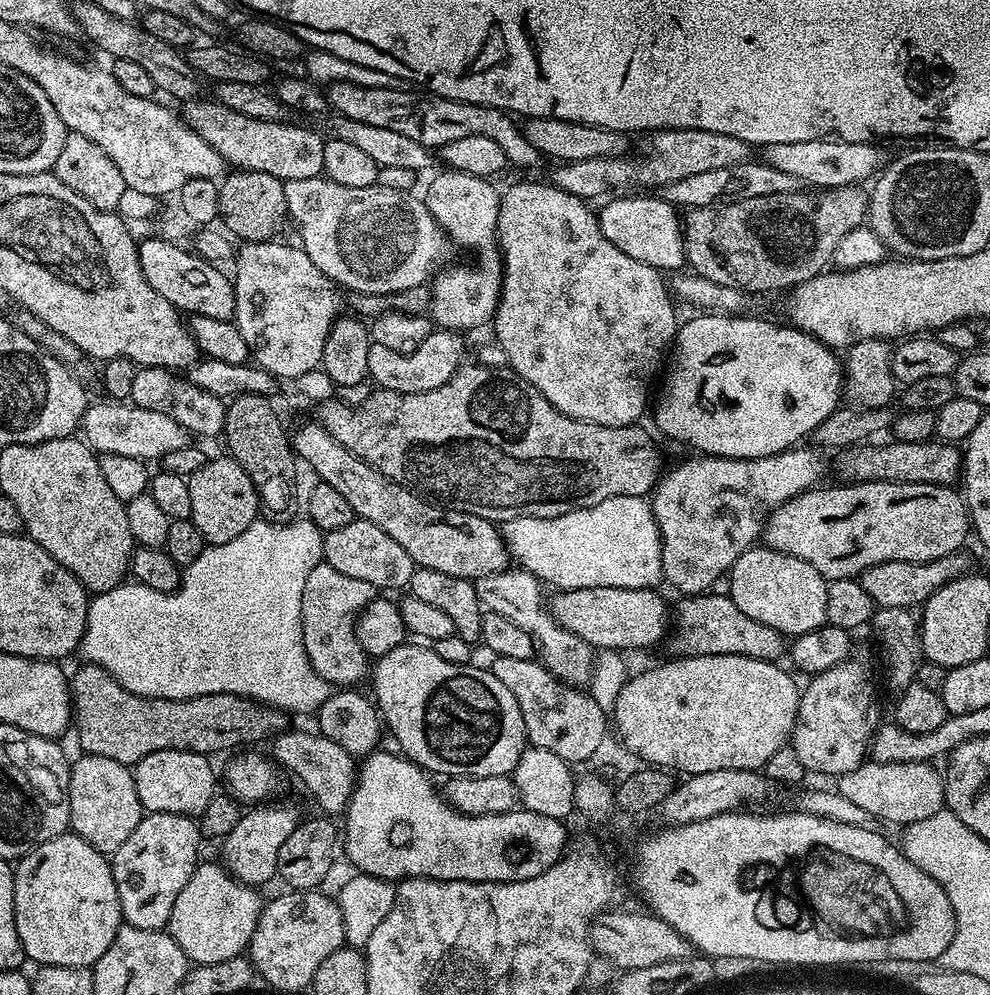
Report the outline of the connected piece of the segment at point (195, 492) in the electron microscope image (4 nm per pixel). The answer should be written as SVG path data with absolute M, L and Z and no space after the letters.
M223 455L217 460L205 459L204 465L198 470L194 470L192 476L187 477L190 486L191 522L202 534L205 545L221 544L230 542L230 538L238 538L238 534L242 534L242 530L246 530L246 526L250 526L258 519L258 513L261 511L260 499L248 472L242 470L240 463L233 460L231 455Z

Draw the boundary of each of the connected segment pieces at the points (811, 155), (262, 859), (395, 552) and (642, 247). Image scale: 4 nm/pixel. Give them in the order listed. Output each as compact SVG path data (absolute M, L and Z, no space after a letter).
M825 138L822 140L807 140L806 142L778 142L777 144L769 144L763 149L763 163L774 166L774 170L782 170L786 174L793 175L794 178L800 180L801 185L811 186L816 190L835 190L837 188L845 188L850 184L857 186L863 185L863 180L871 181L885 167L884 152L875 143L869 142L846 142L845 140L837 140L835 138Z
M276 804L271 806L252 806L252 808L243 813L238 822L238 826L234 826L234 830L230 830L230 834L225 836L222 841L224 847L224 857L222 863L228 869L228 873L236 880L241 880L244 884L253 886L261 886L268 879L276 876L276 863L278 862L278 850L282 850L282 842L286 842L286 838L290 838L290 834L294 834L294 830L300 825L302 813L296 808L291 808L288 804Z
M359 518L346 522L346 526L338 526L338 530L324 533L324 559L323 563L334 566L349 578L359 578L362 582L370 582L378 590L384 588L407 589L410 574L414 574L416 563L386 534L386 530L378 530L374 522L366 522Z
M628 194L612 198L617 200L609 199L609 204L599 209L602 234L606 234L606 238L610 238L610 242L622 250L622 254L630 254L630 258L638 258L638 262L646 262L646 266L654 266L661 273L672 274L683 269L686 264L683 229L676 205L656 194L624 195Z

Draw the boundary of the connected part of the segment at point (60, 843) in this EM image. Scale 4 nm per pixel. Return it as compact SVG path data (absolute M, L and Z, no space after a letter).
M69 830L21 856L15 861L12 877L14 922L18 926L18 938L24 947L24 955L29 961L33 960L33 965L91 969L98 958L106 954L122 927L124 915L118 902L118 888L114 886L112 866L105 853L94 850L90 842Z

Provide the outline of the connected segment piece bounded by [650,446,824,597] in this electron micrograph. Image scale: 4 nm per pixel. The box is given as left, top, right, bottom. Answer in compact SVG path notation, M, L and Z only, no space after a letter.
M804 447L749 460L692 454L689 460L674 465L669 472L667 469L650 496L660 531L663 579L684 592L680 594L685 597L715 589L744 551L761 539L771 512L823 481L821 453L815 447Z

